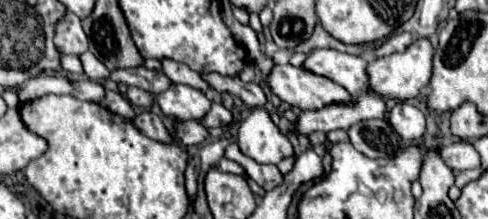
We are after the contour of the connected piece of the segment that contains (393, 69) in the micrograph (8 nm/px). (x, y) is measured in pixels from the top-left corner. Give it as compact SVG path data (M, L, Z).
M417 38L417 40L413 40L413 44L405 52L375 58L367 66L369 86L371 86L371 90L375 90L377 94L381 94L385 98L399 98L399 100L415 98L415 96L419 96L421 88L427 86L427 82L431 78L431 62L433 62L431 40L429 38Z

